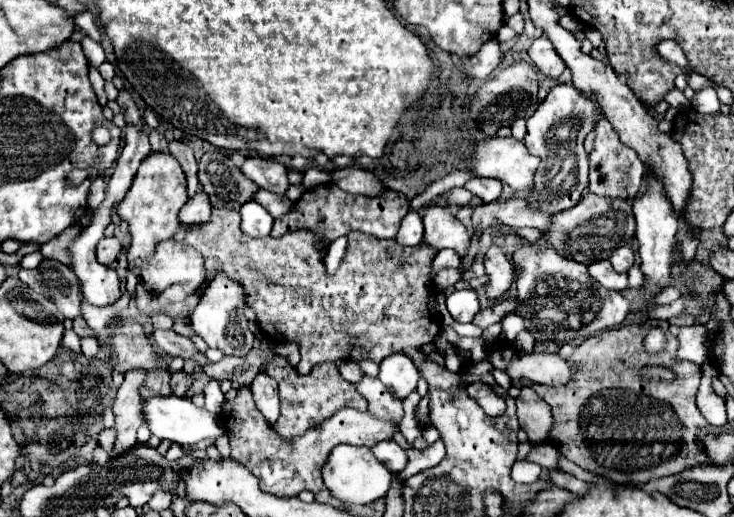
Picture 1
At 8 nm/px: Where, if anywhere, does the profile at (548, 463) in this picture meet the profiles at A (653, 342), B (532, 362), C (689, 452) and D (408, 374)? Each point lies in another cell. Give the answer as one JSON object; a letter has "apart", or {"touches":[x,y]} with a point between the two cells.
{"A":"apart","B":"apart","C":{"touches":[557,447]},"D":"apart"}

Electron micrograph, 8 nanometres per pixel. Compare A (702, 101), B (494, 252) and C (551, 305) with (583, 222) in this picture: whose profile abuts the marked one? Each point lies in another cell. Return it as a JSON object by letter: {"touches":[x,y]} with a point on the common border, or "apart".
{"A":"apart","B":"apart","C":{"touches":[560,253]}}

